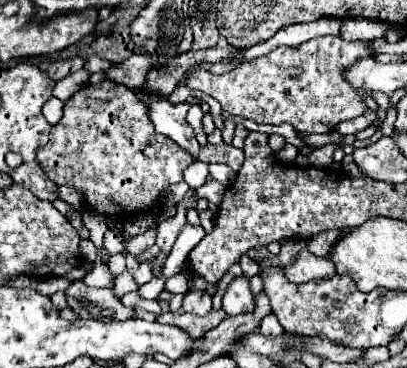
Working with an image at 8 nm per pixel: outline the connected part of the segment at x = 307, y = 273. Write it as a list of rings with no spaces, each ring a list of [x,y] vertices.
[[[302,249],[298,259],[290,267],[284,267],[284,273],[286,273],[288,281],[306,283],[306,281],[328,279],[336,271],[334,271],[334,265],[328,257],[316,257],[308,249]]]

